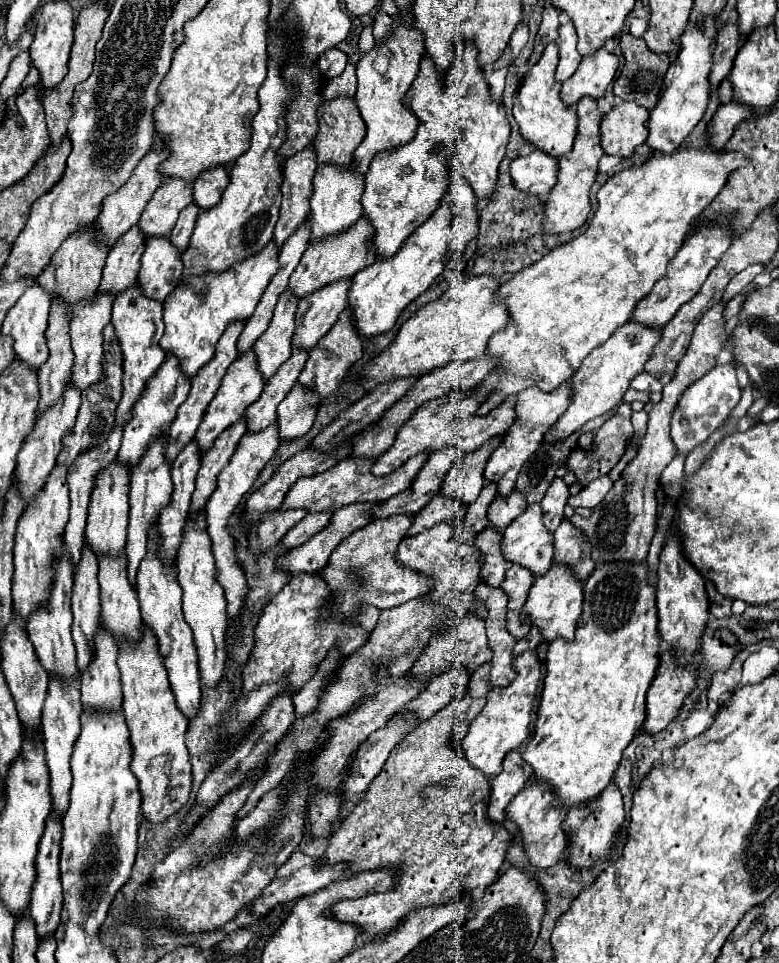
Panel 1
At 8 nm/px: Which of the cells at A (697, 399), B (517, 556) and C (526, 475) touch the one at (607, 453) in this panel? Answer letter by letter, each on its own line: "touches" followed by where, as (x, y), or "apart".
A: apart
B: apart
C: touches (570, 454)

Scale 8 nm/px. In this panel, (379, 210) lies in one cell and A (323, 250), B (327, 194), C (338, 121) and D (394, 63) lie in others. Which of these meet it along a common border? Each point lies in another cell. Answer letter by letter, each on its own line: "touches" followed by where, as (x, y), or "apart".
A: touches (373, 234)
B: touches (361, 195)
C: apart
D: touches (408, 90)

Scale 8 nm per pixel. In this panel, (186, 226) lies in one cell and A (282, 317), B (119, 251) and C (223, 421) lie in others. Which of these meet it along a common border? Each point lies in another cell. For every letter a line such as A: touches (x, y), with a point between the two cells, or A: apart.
A: apart
B: apart
C: apart

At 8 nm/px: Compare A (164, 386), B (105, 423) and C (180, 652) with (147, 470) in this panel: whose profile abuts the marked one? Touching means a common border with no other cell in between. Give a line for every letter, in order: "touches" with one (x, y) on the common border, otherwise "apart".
A: touches (143, 455)
B: apart
C: touches (147, 552)

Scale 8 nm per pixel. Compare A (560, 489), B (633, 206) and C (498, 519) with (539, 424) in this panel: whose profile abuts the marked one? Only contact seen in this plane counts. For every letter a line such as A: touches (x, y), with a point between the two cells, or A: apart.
A: apart
B: touches (541, 389)
C: touches (504, 496)

